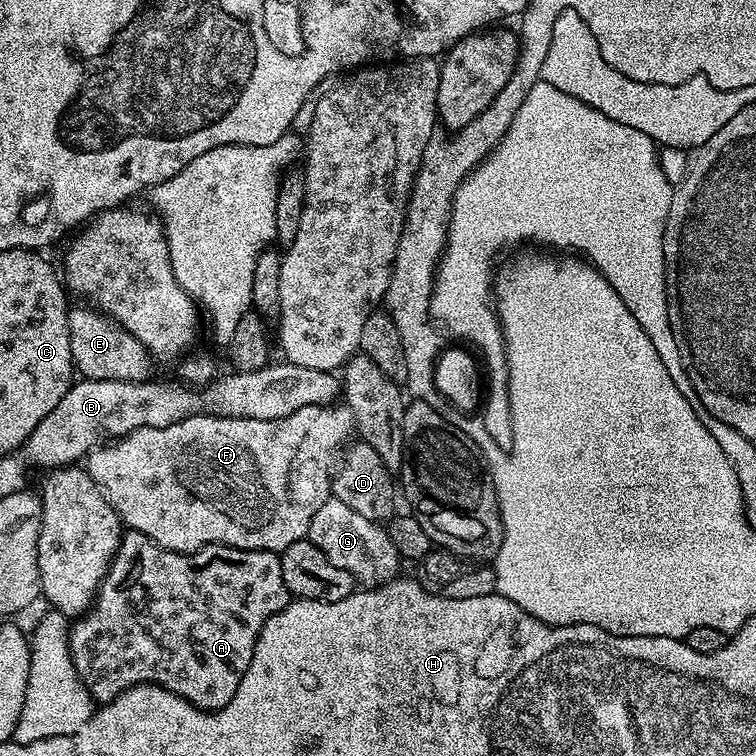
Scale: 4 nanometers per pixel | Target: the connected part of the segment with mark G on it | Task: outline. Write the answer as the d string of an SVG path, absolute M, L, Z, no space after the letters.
M329 498L314 514L308 527L307 539L311 540L334 566L346 570L356 579L357 585L364 588L377 588L387 580L397 579L396 572L402 565L402 557L394 546L387 527L383 523L364 518L358 510L350 510L346 502Z

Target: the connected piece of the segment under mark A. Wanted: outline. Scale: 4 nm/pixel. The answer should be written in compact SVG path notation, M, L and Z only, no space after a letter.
M125 531L120 538L120 545L116 556L96 591L94 606L82 616L75 617L68 633L68 645L74 666L78 670L81 682L91 694L93 701L101 705L108 704L118 694L136 684L160 684L166 690L186 698L196 708L203 708L205 712L217 712L238 690L238 682L242 682L242 674L246 674L246 666L250 666L250 658L254 658L254 646L258 642L258 634L262 626L278 610L282 610L290 599L286 582L282 582L282 562L275 552L266 550L246 550L245 548L231 548L225 544L208 544L199 548L197 552L171 552L168 548L159 548L146 534Z

